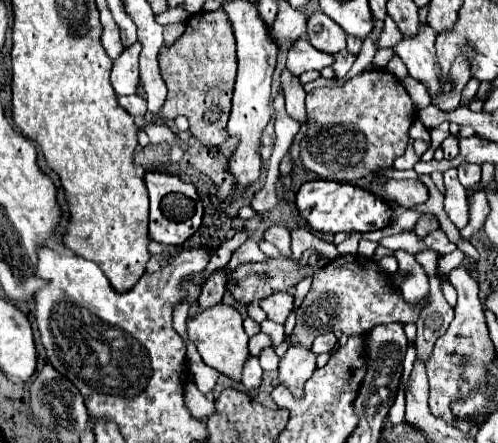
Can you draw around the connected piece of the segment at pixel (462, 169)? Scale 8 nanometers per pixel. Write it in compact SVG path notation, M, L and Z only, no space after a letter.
M463 163L457 169L459 169L459 181L465 187L471 187L471 185L481 181L481 165L477 165L477 163Z

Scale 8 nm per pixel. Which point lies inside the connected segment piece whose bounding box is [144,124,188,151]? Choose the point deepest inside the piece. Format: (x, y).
(158, 134)

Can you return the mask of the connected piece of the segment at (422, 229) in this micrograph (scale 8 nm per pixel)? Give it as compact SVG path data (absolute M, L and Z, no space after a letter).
M423 213L423 217L419 217L419 221L417 221L417 225L415 225L415 235L423 239L427 233L431 233L431 231L435 231L435 229L439 229L437 219L435 219L433 215L429 215L429 213Z

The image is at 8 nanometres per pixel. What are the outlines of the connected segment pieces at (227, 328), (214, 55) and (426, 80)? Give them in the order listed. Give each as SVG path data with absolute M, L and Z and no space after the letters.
M223 303L217 305L215 309L201 309L195 319L187 321L187 331L189 331L189 339L195 343L205 365L213 367L231 381L237 383L241 381L243 365L249 359L249 349L247 349L249 335L243 331L243 319L237 313L237 309Z
M223 9L217 11L199 11L187 19L185 33L171 45L163 45L159 49L159 73L167 85L167 99L161 107L161 115L167 119L175 119L179 115L185 115L189 119L191 135L197 137L207 147L219 147L227 141L227 119L231 113L231 89L235 83L235 69L237 69L237 57L235 57L235 37L231 23L227 19L227 13Z
M421 25L415 41L401 39L395 47L395 55L401 57L409 75L427 89L429 97L441 95L441 67L435 57L435 37L437 33L429 25Z

